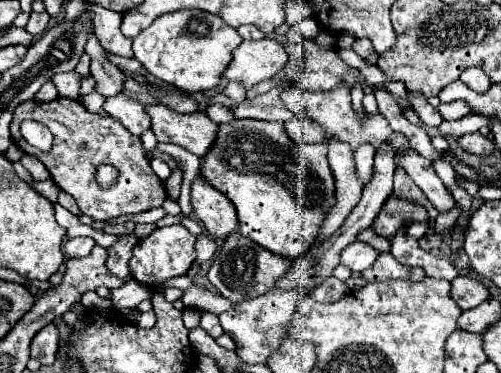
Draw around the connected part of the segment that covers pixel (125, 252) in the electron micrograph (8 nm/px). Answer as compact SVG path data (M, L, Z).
M127 234L121 236L119 242L115 246L109 248L109 258L107 258L107 270L111 270L113 276L117 276L123 282L133 280L131 278L131 268L129 268L129 260L131 260L131 250L135 246L137 238L135 234Z

